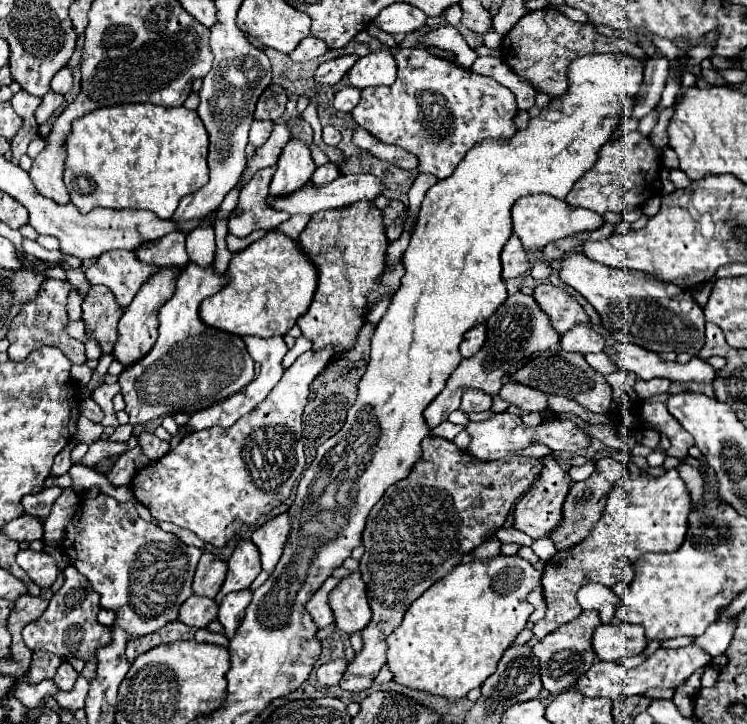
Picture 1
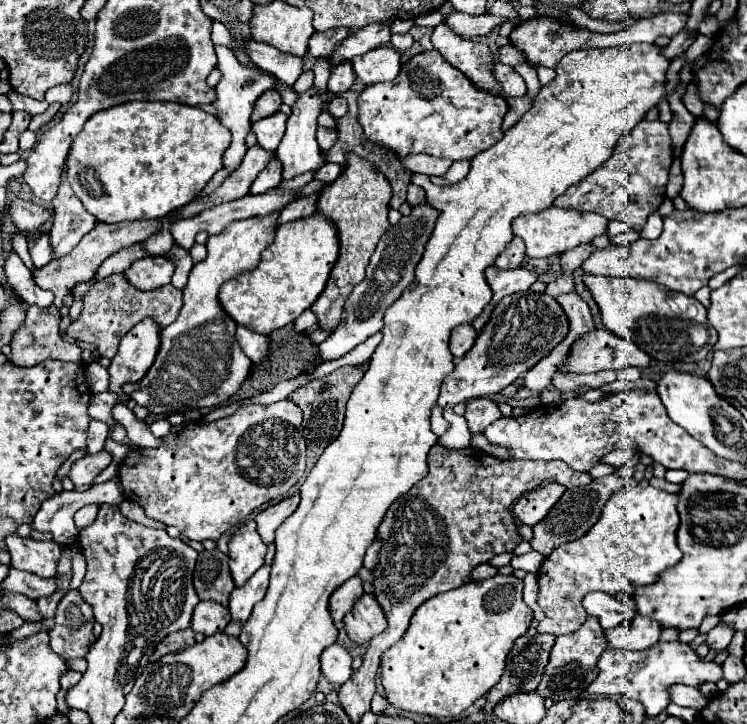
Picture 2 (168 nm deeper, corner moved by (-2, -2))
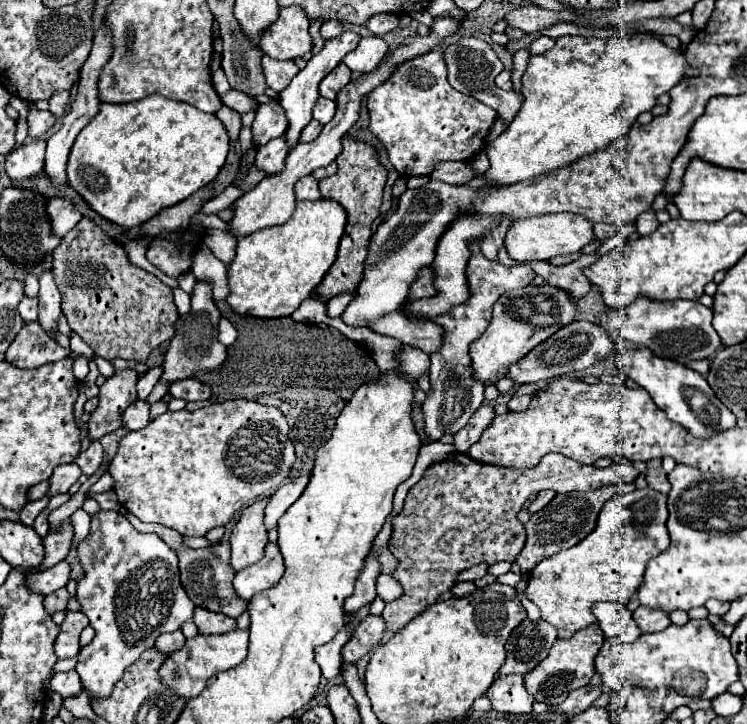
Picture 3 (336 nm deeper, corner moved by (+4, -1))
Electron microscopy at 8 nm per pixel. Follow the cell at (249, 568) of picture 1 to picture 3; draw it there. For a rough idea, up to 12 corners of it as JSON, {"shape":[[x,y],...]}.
{"shape":[[265,501],[245,507],[231,531],[235,573],[263,557]]}

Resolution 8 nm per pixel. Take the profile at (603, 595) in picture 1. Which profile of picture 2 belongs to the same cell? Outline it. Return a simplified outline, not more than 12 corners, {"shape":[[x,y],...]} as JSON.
{"shape":[[603,592],[587,594],[583,606],[605,630],[629,622],[631,608]]}

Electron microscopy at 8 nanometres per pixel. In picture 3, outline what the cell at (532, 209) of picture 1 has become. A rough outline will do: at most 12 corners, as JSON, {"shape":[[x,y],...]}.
{"shape":[[569,213],[513,221],[505,247],[515,261],[549,261],[595,239]]}

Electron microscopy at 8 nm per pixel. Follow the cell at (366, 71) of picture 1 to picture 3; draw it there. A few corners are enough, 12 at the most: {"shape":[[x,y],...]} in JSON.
{"shape":[[363,37],[343,63],[357,73],[375,71],[389,47]]}

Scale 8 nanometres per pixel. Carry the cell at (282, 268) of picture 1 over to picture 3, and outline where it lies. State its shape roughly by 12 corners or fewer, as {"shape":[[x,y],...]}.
{"shape":[[335,201],[239,239],[229,307],[291,315],[333,265]]}

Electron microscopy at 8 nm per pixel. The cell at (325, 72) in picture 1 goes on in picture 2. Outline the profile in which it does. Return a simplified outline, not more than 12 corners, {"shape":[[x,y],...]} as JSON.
{"shape":[[349,62],[331,70],[329,92],[345,94],[355,82]]}

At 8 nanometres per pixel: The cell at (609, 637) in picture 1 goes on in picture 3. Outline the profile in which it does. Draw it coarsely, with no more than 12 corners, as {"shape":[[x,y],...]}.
{"shape":[[637,607],[641,633],[657,633],[671,625],[665,611]]}

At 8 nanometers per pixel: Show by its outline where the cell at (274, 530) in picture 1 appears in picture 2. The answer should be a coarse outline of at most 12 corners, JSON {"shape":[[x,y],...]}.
{"shape":[[299,492],[257,514],[257,532],[265,544],[299,506]]}

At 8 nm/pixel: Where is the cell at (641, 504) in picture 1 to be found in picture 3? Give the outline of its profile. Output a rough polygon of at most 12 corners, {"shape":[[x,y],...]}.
{"shape":[[613,495],[589,537],[541,561],[527,599],[571,637],[627,605],[669,547],[667,495]]}

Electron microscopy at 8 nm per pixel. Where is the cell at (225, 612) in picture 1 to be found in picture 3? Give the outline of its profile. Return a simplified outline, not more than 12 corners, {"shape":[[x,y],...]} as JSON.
{"shape":[[267,543],[263,559],[235,575],[235,593],[249,601],[281,579],[277,543]]}

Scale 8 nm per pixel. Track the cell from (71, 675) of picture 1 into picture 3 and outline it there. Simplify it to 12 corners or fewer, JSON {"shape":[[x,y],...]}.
{"shape":[[75,671],[55,673],[49,689],[61,697],[81,693],[81,683]]}

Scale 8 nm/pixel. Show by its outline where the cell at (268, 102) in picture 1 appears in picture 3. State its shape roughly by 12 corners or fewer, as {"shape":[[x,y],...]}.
{"shape":[[233,91],[221,95],[221,101],[233,111],[245,115],[259,103],[253,95]]}

